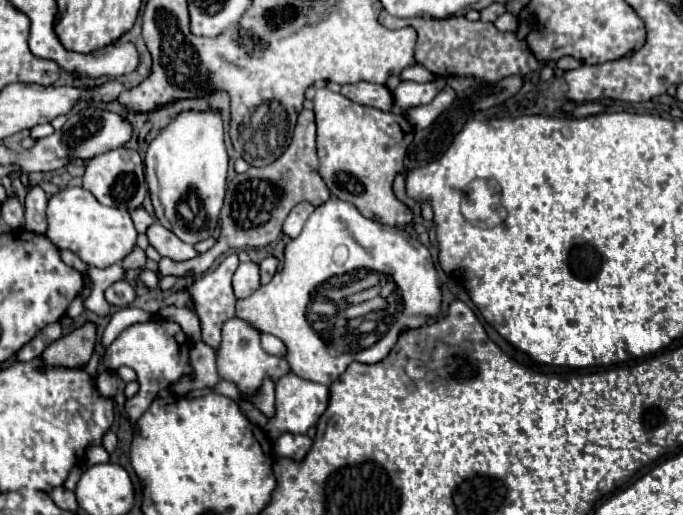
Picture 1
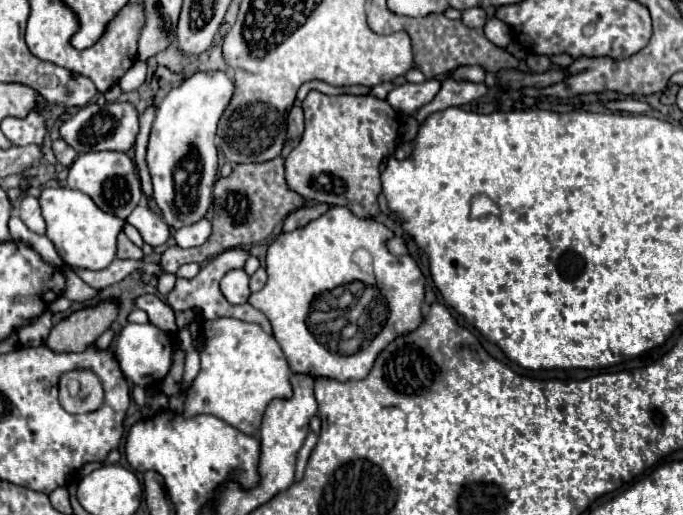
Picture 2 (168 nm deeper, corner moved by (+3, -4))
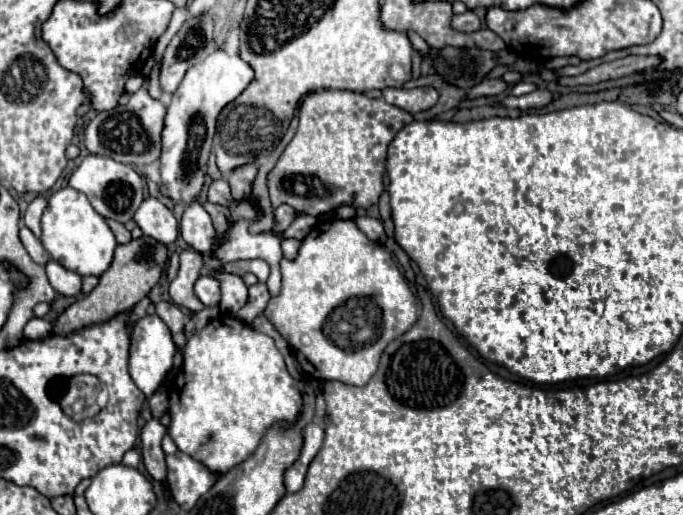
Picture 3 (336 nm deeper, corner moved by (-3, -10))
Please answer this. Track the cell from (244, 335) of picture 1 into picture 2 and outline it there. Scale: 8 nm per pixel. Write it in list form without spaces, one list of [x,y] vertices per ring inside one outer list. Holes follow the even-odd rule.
[[[218,318],[214,322],[202,322],[202,338],[206,342],[200,348],[200,372],[188,390],[186,410],[184,416],[196,416],[196,414],[214,414],[222,418],[224,422],[236,426],[244,434],[258,436],[262,414],[272,398],[290,398],[290,366],[280,350],[280,346],[274,342],[272,336],[268,336],[258,324],[242,322],[238,318]]]

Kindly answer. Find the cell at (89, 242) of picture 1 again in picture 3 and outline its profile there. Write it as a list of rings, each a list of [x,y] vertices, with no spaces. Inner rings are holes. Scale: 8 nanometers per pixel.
[[[60,188],[48,200],[48,206],[42,214],[42,246],[48,254],[60,262],[66,270],[72,270],[80,276],[102,276],[112,262],[116,238],[110,232],[104,218],[90,206],[88,198],[74,188]]]

